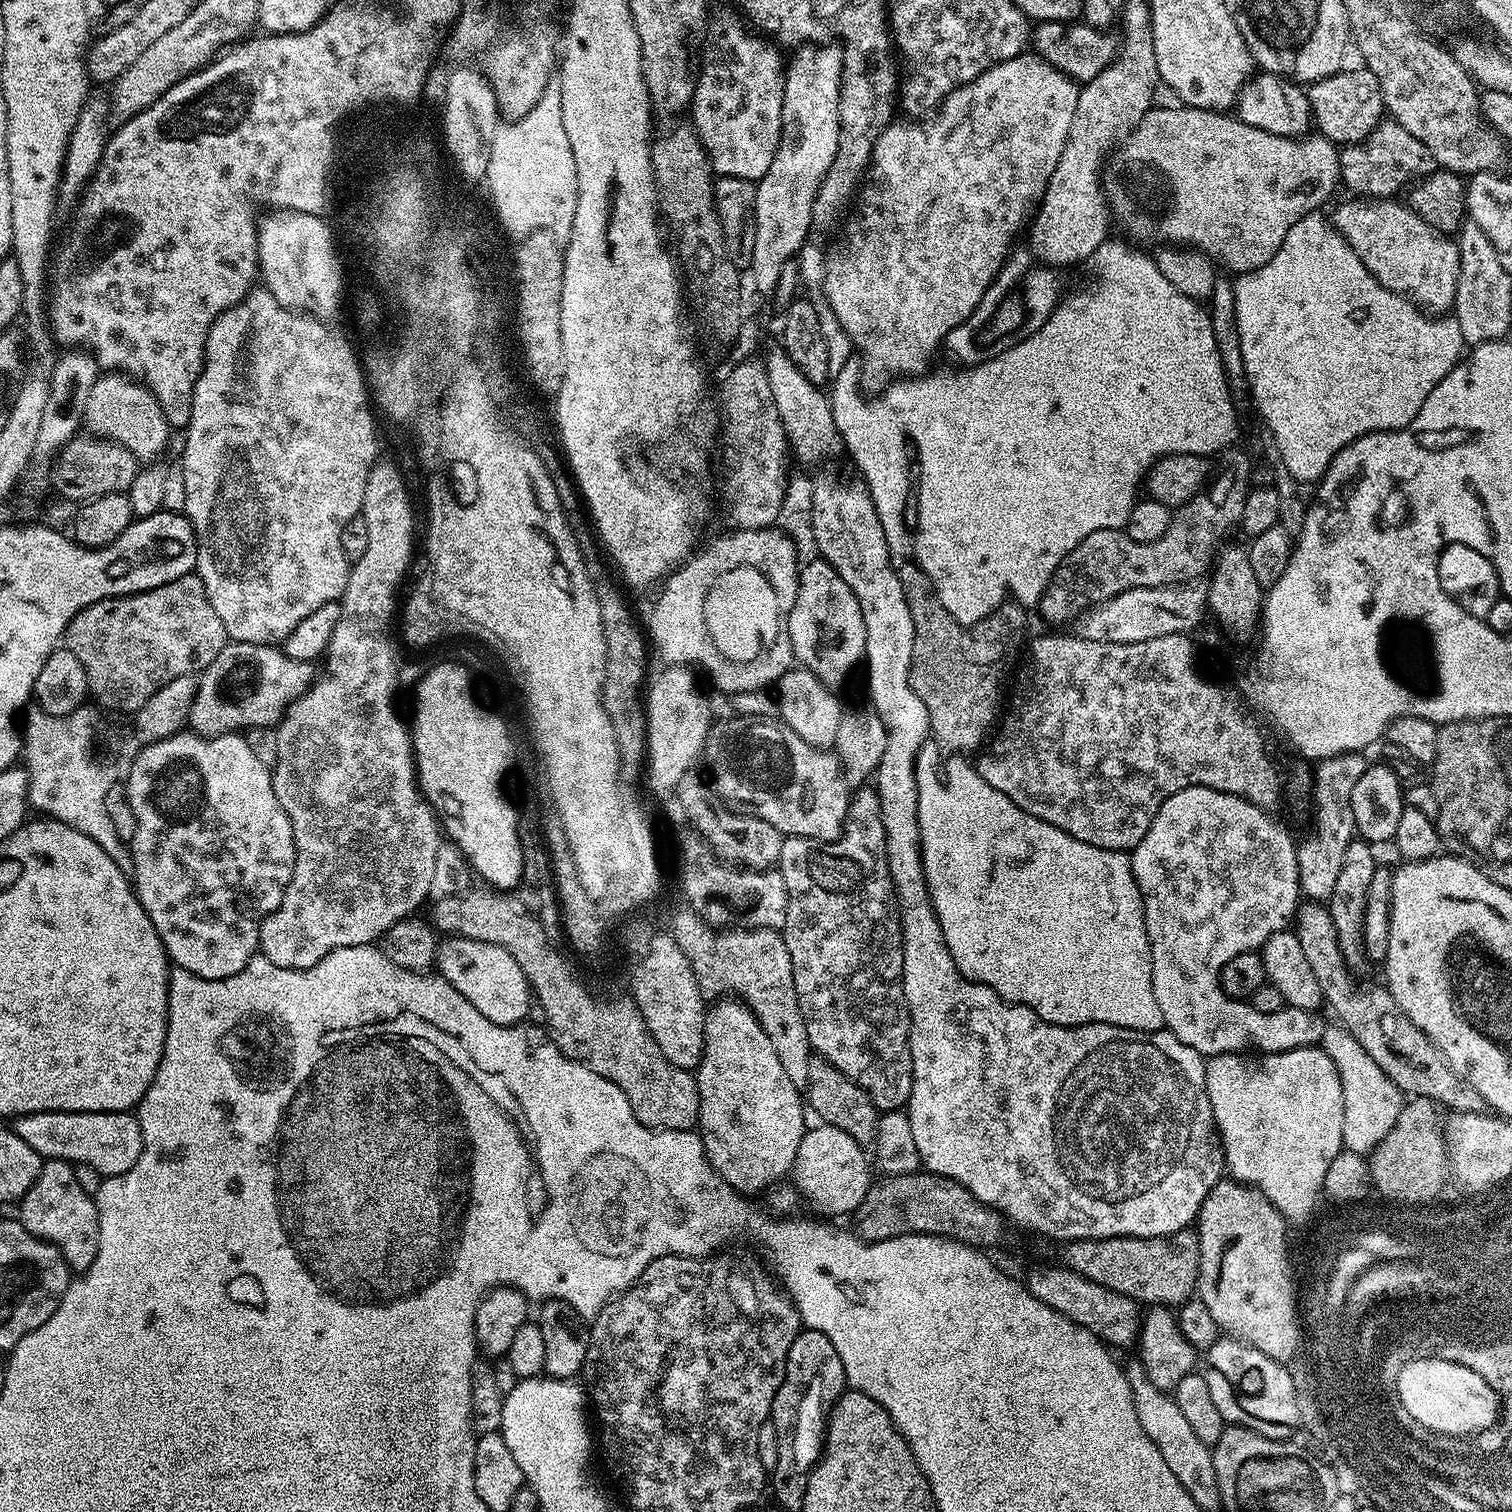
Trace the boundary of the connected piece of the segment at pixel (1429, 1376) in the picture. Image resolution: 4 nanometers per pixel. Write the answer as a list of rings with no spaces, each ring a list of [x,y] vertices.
[[[1412,1360],[1398,1374],[1397,1386],[1402,1406],[1410,1412],[1411,1417],[1431,1431],[1468,1438],[1491,1428],[1498,1419],[1496,1392],[1477,1373],[1454,1362]]]

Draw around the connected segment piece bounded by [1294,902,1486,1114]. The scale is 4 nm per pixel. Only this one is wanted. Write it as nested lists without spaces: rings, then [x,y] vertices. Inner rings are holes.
[[[1304,902],[1296,909],[1294,931],[1298,942],[1302,942],[1302,951],[1318,978],[1320,989],[1324,992],[1324,1004],[1332,1007],[1338,1024],[1358,1040],[1366,1054],[1378,1064],[1378,1069],[1394,1084],[1401,1093],[1421,1096],[1424,1100],[1433,1100],[1436,1104],[1445,1104],[1452,1112],[1483,1113],[1486,1105],[1482,1094],[1474,1086],[1462,1079],[1448,1065],[1435,1042],[1421,1028],[1414,1026],[1399,1008],[1393,1006],[1383,995],[1371,996],[1368,992],[1359,992],[1351,980],[1349,969],[1344,963],[1344,955],[1336,943],[1334,922],[1327,907],[1320,902]]]

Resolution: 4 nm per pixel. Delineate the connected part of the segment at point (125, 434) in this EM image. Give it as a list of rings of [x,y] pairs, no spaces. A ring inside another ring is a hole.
[[[104,374],[96,379],[82,410],[82,424],[99,439],[122,445],[140,462],[152,462],[168,444],[170,425],[160,404],[143,384],[123,375]]]

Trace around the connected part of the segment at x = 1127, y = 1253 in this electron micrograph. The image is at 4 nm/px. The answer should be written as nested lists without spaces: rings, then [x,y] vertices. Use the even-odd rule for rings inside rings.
[[[1186,1227],[1182,1231],[1169,1236],[1111,1236],[1106,1240],[1070,1240],[1063,1245],[1063,1248],[1063,1267],[1071,1268],[1079,1276],[1085,1276],[1090,1282],[1098,1282],[1098,1286],[1106,1286],[1118,1294],[1126,1294],[1131,1300],[1137,1301],[1144,1306],[1179,1306],[1185,1304],[1188,1300],[1193,1299],[1200,1283],[1200,1238],[1191,1227]]]

